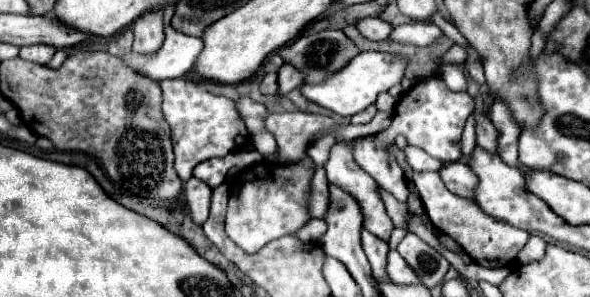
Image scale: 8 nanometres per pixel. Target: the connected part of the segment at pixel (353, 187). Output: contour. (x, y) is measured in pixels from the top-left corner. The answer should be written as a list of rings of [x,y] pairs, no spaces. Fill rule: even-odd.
[[[335,143],[335,145],[333,145],[331,157],[329,157],[329,161],[325,163],[325,171],[327,171],[327,179],[329,179],[331,185],[337,185],[339,189],[343,189],[345,193],[349,193],[349,195],[359,203],[361,213],[363,213],[363,227],[365,227],[369,233],[377,235],[379,239],[387,241],[389,235],[391,235],[391,231],[393,231],[393,223],[391,223],[391,219],[389,219],[389,215],[387,215],[387,211],[385,211],[383,199],[379,197],[379,185],[353,161],[351,149],[349,149],[347,145],[343,145],[343,143]]]

